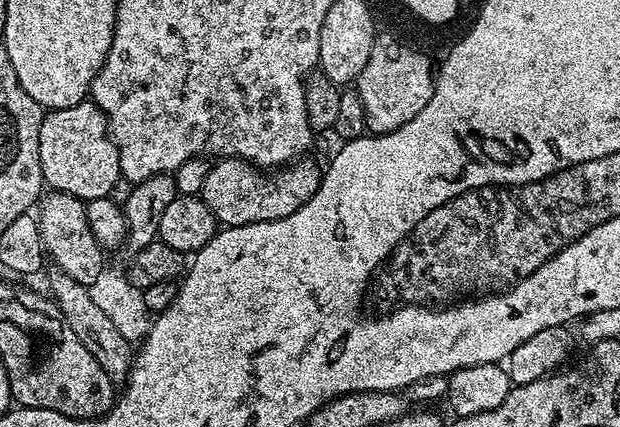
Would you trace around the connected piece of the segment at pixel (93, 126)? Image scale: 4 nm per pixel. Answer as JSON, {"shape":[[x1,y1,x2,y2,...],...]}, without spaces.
{"shape":[[87,98,76,106,64,106,47,111,40,126,40,170,47,189,74,195,80,201,95,200,110,195,117,180,122,178,120,158,110,137,106,115,97,108,93,99]]}

